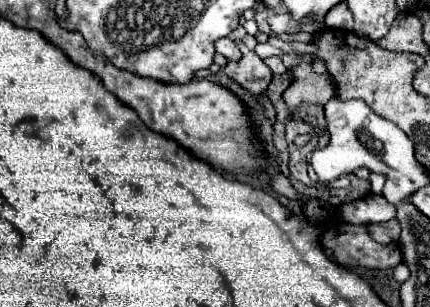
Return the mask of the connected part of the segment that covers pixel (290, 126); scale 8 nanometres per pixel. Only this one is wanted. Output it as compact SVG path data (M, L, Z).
M290 120L290 122L286 124L286 136L288 136L288 146L290 146L290 156L292 156L292 158L294 158L294 150L296 150L294 138L296 138L298 134L312 134L312 132L314 132L314 128L308 126L308 124L302 122L302 120Z

